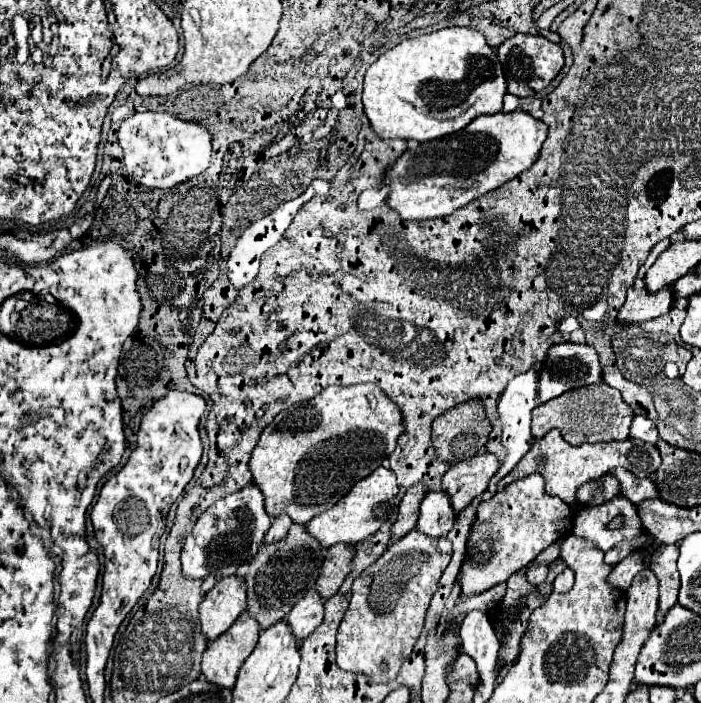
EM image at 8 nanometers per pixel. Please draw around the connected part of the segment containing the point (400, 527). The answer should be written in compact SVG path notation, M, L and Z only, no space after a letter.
M414 484L408 488L406 496L400 502L400 512L398 512L398 520L392 526L392 538L398 540L402 538L406 532L410 532L416 522L418 522L418 504L422 502L422 496L426 496L426 488L422 488L422 484Z

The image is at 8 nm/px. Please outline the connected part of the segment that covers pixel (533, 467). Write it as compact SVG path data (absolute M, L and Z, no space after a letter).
M550 430L546 434L546 438L536 440L530 448L530 452L520 460L520 464L504 478L500 480L500 488L506 488L508 484L512 484L514 480L526 478L530 474L540 474L544 478L544 490L548 496L558 496L560 500L564 500L570 508L574 508L576 512L583 508L582 502L576 498L576 490L584 484L594 480L596 476L604 476L610 468L622 466L626 470L630 470L634 476L638 478L648 478L656 472L656 468L660 466L660 452L656 446L646 444L646 442L638 442L634 438L628 438L624 442L608 442L608 444L582 444L582 446L572 446L568 444L558 430Z

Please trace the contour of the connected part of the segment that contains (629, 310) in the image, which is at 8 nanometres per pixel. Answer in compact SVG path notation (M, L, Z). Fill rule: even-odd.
M672 286L660 292L648 292L646 288L630 288L624 306L618 312L618 322L644 322L666 314L672 308L674 290Z

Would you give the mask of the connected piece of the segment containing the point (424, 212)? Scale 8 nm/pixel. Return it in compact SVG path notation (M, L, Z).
M522 110L478 116L478 120L472 120L462 132L406 150L390 168L388 204L402 220L430 220L452 214L530 168L534 160L538 160L546 132L548 126L542 120Z

